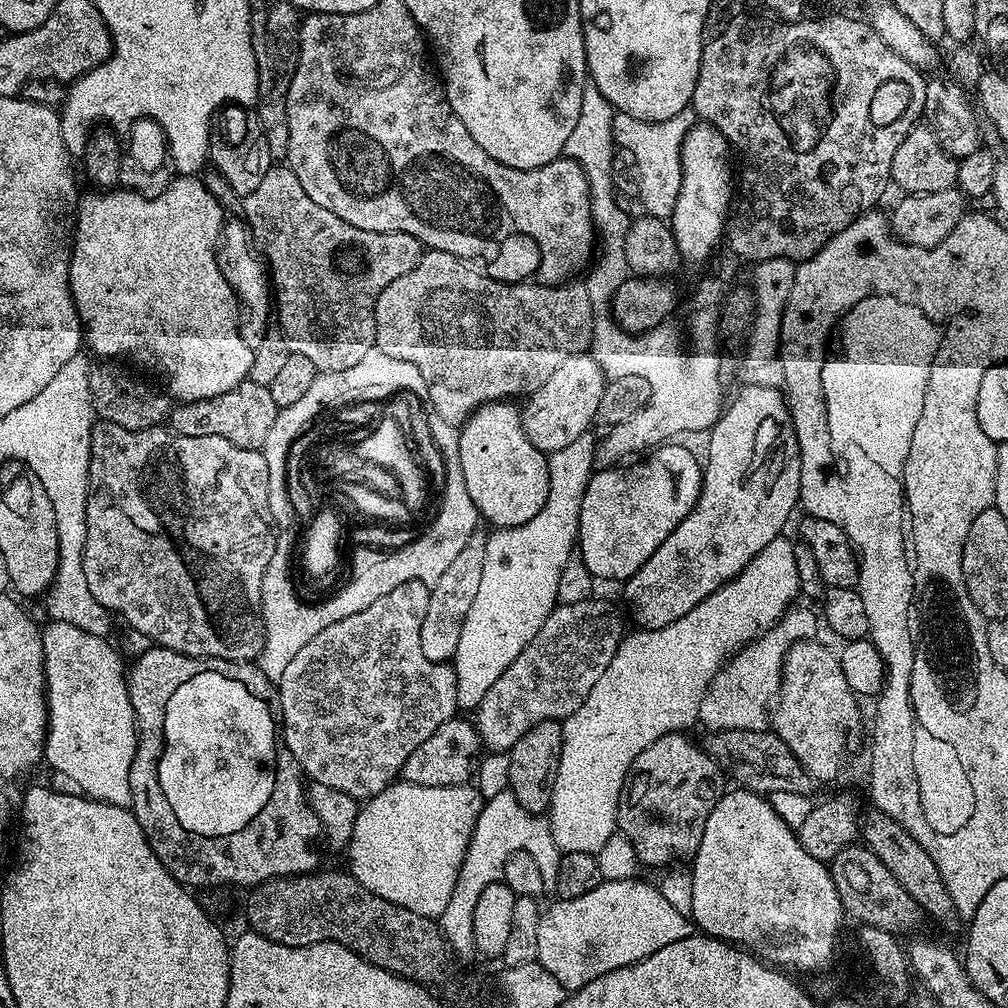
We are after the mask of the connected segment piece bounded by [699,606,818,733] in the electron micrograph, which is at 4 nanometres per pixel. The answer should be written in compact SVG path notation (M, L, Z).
M793 606L784 613L783 618L769 632L741 648L712 679L708 693L704 695L700 703L699 723L705 724L709 733L725 732L726 730L765 731L770 724L770 709L773 707L776 697L780 695L780 677L784 670L784 655L790 650L790 646L794 646L800 640L811 640L817 635L816 620L818 624L817 613L815 616L808 608Z

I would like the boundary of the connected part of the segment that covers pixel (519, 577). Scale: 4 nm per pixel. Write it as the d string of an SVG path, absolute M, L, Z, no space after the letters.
M591 431L583 432L575 442L562 446L562 450L548 456L550 470L550 494L546 498L546 506L530 518L530 522L522 522L522 526L513 528L497 528L487 533L486 559L482 562L482 579L478 586L478 594L474 603L462 622L460 645L454 657L454 667L460 681L461 709L476 709L486 691L498 681L501 669L507 667L509 661L518 658L518 654L530 643L532 636L542 630L542 622L558 601L558 578L562 574L562 566L574 555L580 535L580 507L586 494L588 479L592 476L596 456L598 460L598 440L592 437Z

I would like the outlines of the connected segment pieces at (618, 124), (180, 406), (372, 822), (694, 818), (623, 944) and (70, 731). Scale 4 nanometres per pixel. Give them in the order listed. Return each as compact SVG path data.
M690 107L682 114L674 114L662 122L650 122L634 118L625 112L616 112L612 133L616 144L634 153L638 166L642 166L642 190L639 203L644 203L643 211L650 216L671 217L674 202L678 202L678 190L682 190L682 142L688 129L698 122L696 111Z
M243 380L234 390L226 390L226 394L218 394L218 398L204 398L189 404L177 403L168 413L167 427L171 431L182 434L186 438L226 438L226 442L234 442L234 446L263 449L266 437L274 426L277 406L270 390L266 386L258 386L258 382Z
M407 782L389 784L386 790L382 790L377 796L371 796L369 800L363 801L359 805L359 812L354 822L354 838L350 845L354 878L358 882L362 882L362 886L366 886L366 890L378 894L378 898L386 898L386 902L394 902L406 910L414 910L414 914L438 918L442 914L442 910L446 910L446 902L450 902L450 894L454 894L454 882L458 882L460 867L466 858L468 843L472 837L478 814L484 808L484 802L484 797L471 783L459 784L458 786L418 786Z
M671 732L646 746L630 766L626 790L620 794L616 811L616 824L634 846L637 861L664 870L671 860L695 857L706 818L725 791L724 780L720 765L684 732Z
M640 878L605 880L603 884L594 886L590 894L569 900L557 899L555 903L541 911L536 960L543 968L550 970L550 974L554 974L554 978L558 978L569 993L586 986L586 982L594 982L594 978L602 978L602 974L610 974L610 970L642 962L642 958L650 958L652 949L662 950L662 946L670 946L670 942L682 942L682 938L694 932L691 915L675 908L655 883L643 884Z
M49 619L43 625L46 632L46 646L48 647L48 659L44 665L44 691L48 698L48 750L47 758L51 761L51 766L55 768L63 768L62 774L66 774L70 781L76 780L82 792L90 800L101 800L108 803L109 800L117 800L116 805L122 802L122 796L128 786L130 778L130 766L133 758L136 757L136 720L134 712L129 712L128 707L130 694L128 693L128 677L126 675L126 667L122 661L116 664L116 656L112 656L113 651L104 648L104 643L94 640L86 634L86 630L78 630L78 626L70 626L70 622L58 622Z

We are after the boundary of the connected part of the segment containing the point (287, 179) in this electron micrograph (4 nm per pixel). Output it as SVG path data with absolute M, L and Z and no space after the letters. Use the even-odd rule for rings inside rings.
M287 166L269 168L266 178L262 178L262 182L258 182L258 190L254 190L250 195L243 197L242 201L244 206L243 219L247 223L248 231L253 241L258 245L259 251L266 257L266 263L270 269L270 284L275 289L274 316L275 319L276 316L280 319L278 327L288 340L288 351L297 352L298 354L303 354L305 358L310 358L310 362L314 362L317 373L350 370L350 366L356 365L357 362L362 362L362 358L366 358L368 351L376 347L376 299L378 294L382 294L382 290L386 290L386 286L390 286L390 282L394 282L394 278L402 278L402 274L410 274L409 268L404 266L404 254L402 254L404 246L394 242L396 232L358 230L358 226L350 226L350 222L342 222L342 218L338 218L338 214L330 214L330 210L322 210L322 206L318 206L318 202L311 200L302 190L302 182L298 182L298 178L294 178L292 169ZM362 238L364 238L364 244L370 248L370 272L364 272L364 274L360 274L356 278L336 274L334 268L338 268L338 262L340 264L346 262L346 254L348 254L348 248L352 246L352 242L360 242Z

